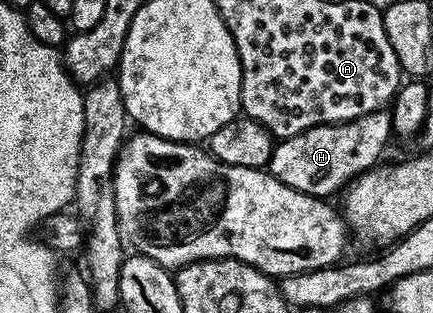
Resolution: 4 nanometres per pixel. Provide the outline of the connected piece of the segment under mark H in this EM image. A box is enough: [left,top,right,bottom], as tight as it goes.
[268,109,393,199]

